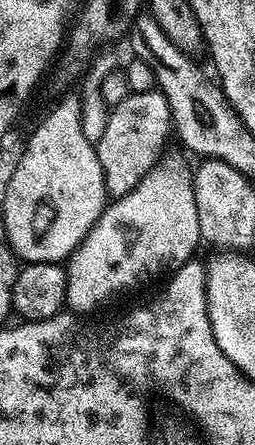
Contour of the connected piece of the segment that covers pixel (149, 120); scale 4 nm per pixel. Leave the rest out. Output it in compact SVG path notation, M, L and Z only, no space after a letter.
M158 89L146 90L140 94L130 93L125 100L121 100L121 104L110 107L107 123L105 124L105 132L101 135L101 140L95 143L97 160L101 160L101 172L105 176L108 195L112 199L117 199L129 192L133 192L137 188L137 184L141 184L141 180L155 166L160 165L162 158L159 157L162 156L163 149L167 146L167 141L172 141L172 138L173 127L169 104Z

